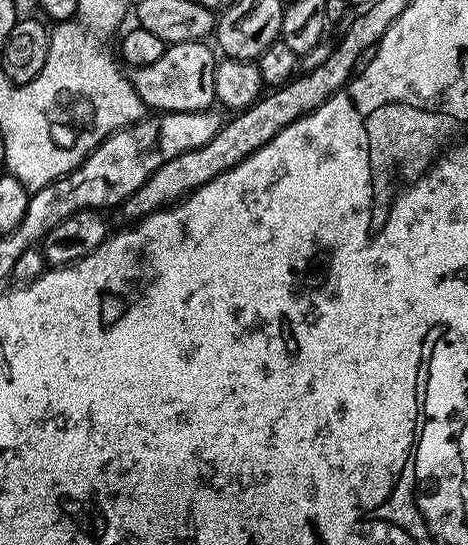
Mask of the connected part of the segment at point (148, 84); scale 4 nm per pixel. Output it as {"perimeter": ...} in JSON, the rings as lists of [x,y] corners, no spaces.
{"perimeter":[[[197,40],[167,45],[164,56],[152,64],[135,66],[128,77],[140,96],[143,107],[150,112],[171,114],[185,110],[208,110],[215,105],[214,68],[216,50],[209,41]]]}

